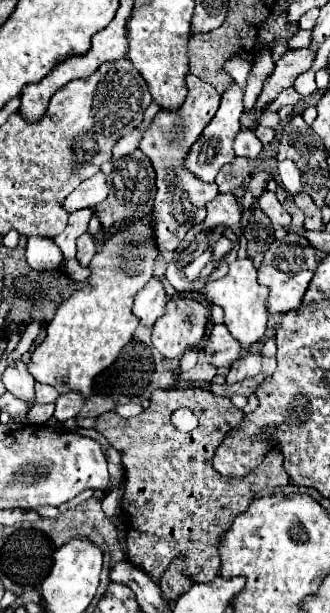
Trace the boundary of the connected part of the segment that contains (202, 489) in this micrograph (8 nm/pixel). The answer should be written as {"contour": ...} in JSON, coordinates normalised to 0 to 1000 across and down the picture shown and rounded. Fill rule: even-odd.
{"contour":[[[612,633],[467,636],[455,662],[406,682],[370,682],[345,669],[291,682],[291,705],[370,744],[376,809],[364,816],[364,838],[388,865],[382,910],[467,946],[491,943],[527,910],[558,907],[558,940],[582,949],[642,949],[667,930],[661,887],[703,848],[752,829],[788,799],[873,790],[855,744],[836,734],[727,783],[667,777],[642,763],[655,731],[733,682],[739,672],[691,649],[648,646]],[[539,666],[576,666],[594,675],[606,692],[588,705],[558,708],[527,698],[515,679]]]}

